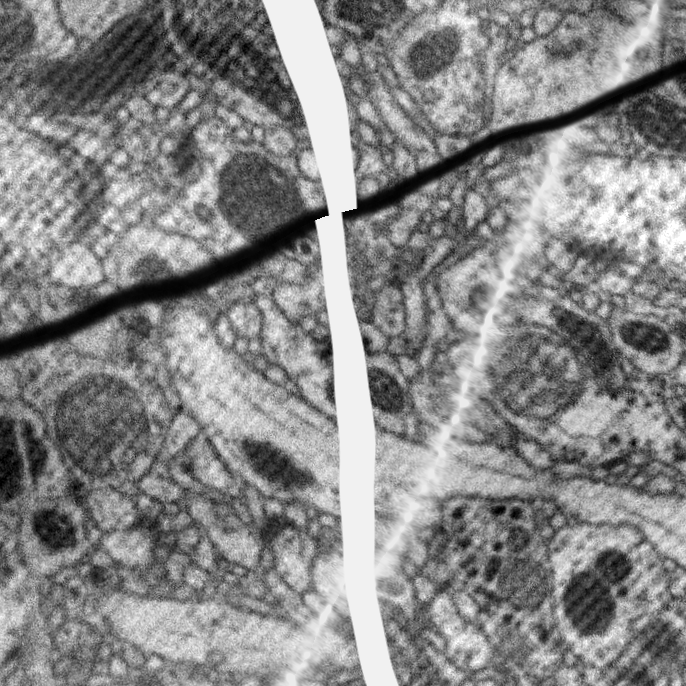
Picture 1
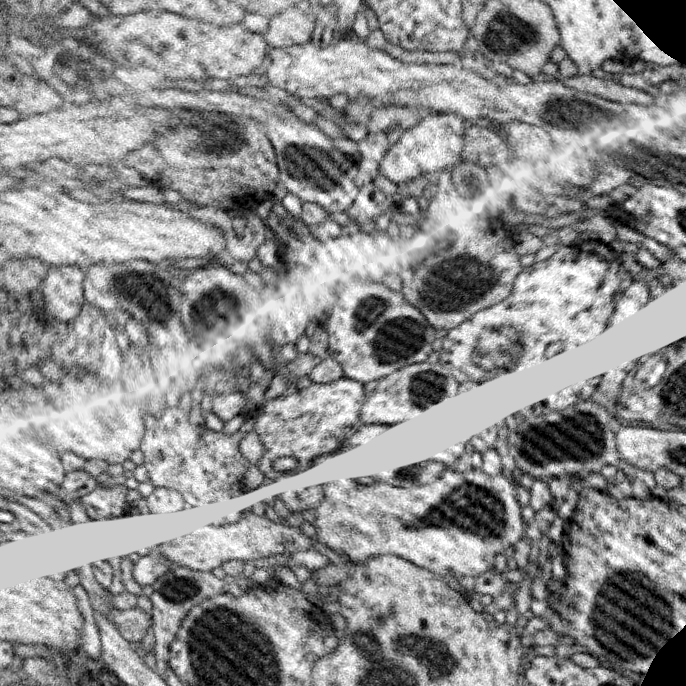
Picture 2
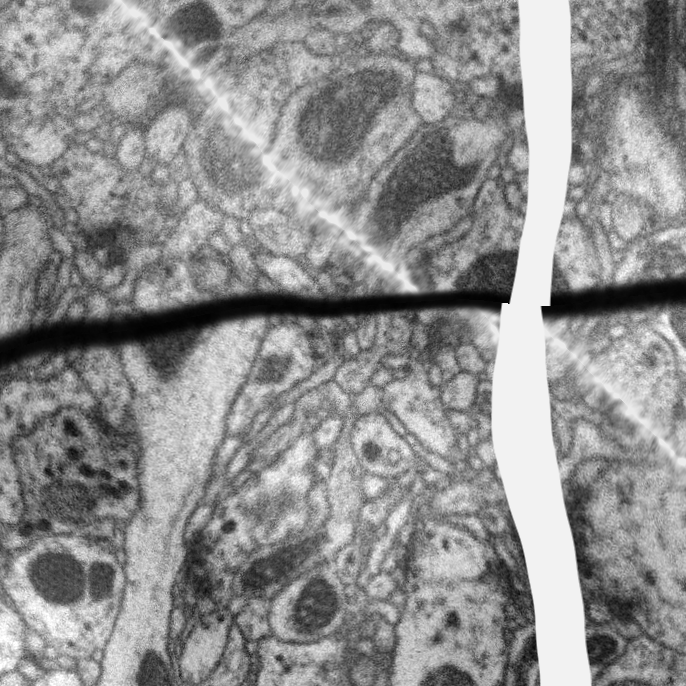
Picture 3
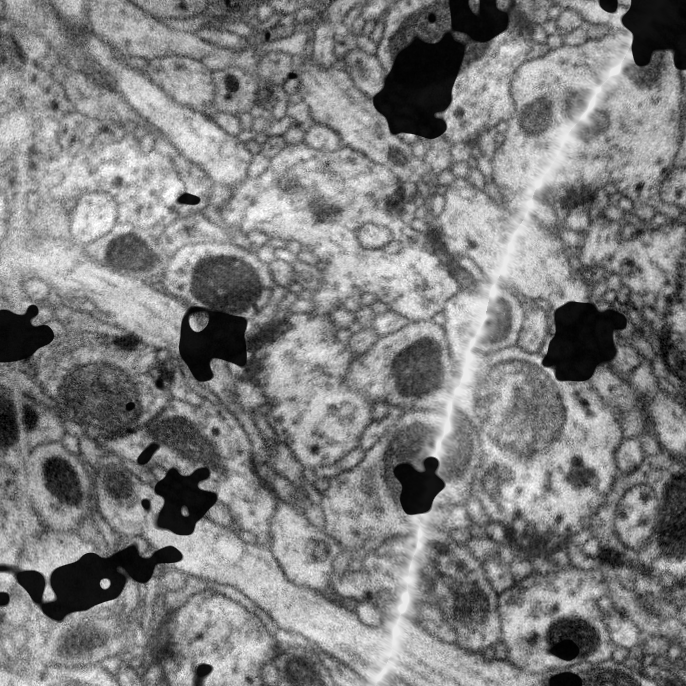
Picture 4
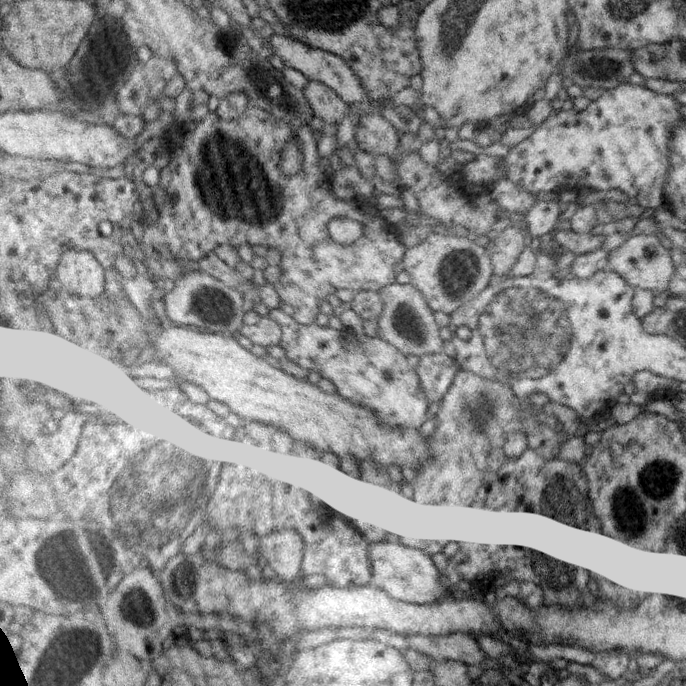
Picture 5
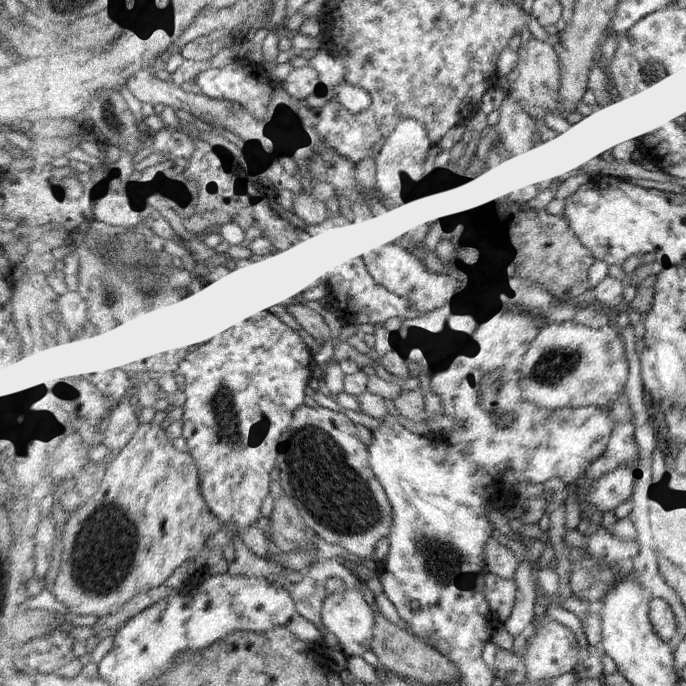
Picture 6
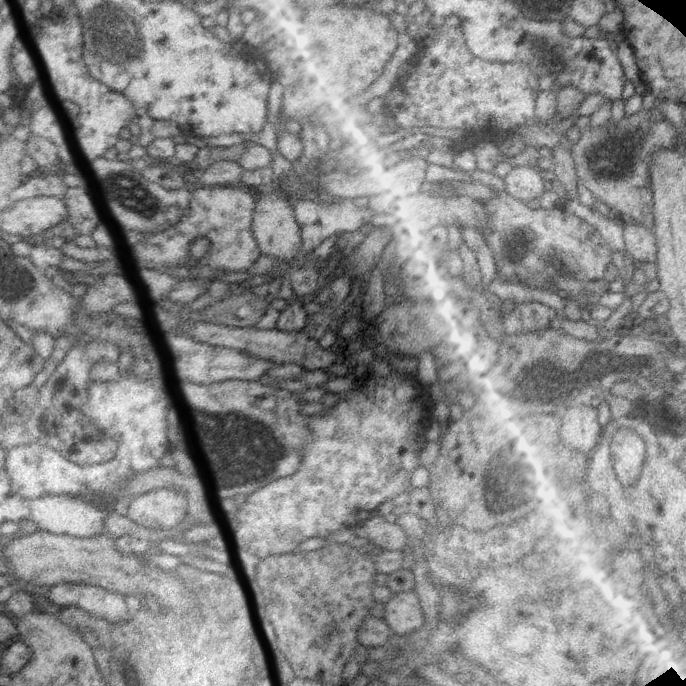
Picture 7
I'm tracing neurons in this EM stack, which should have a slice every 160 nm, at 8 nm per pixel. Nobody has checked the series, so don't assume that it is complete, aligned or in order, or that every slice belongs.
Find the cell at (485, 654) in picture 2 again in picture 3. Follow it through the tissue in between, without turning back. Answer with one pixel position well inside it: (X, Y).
(656, 553)

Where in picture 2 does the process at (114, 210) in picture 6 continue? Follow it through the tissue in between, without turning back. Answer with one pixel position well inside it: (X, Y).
(63, 291)

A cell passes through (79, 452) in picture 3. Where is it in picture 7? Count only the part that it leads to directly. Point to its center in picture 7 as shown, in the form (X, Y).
(55, 421)

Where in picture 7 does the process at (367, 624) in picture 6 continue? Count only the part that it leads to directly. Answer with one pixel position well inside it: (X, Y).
(161, 508)

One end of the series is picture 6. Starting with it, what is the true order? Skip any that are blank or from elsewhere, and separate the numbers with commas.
6, 7, 3, 1, 5, 4, 2

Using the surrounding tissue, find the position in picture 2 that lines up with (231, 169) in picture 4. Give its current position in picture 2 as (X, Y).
(114, 435)

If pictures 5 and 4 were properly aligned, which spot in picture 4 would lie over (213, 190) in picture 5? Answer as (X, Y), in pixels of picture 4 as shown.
(283, 191)

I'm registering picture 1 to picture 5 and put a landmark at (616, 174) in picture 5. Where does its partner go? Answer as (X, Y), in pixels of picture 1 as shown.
(651, 252)

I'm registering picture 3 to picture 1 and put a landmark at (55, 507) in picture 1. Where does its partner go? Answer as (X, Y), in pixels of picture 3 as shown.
(160, 102)

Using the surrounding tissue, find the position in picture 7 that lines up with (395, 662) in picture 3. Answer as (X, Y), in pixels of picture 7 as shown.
(113, 98)

